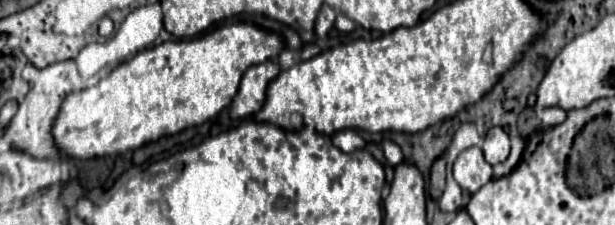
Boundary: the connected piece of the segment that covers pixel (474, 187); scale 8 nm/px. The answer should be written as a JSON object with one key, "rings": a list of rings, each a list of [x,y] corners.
{"rings":[[[463,154],[459,156],[457,164],[453,166],[455,180],[459,182],[461,188],[467,188],[469,192],[477,192],[485,182],[491,180],[491,166],[479,156]]]}

